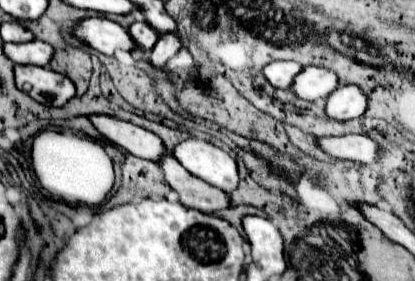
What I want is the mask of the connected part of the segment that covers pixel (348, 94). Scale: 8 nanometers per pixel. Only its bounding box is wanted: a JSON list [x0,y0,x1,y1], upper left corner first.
[327,86,367,120]

